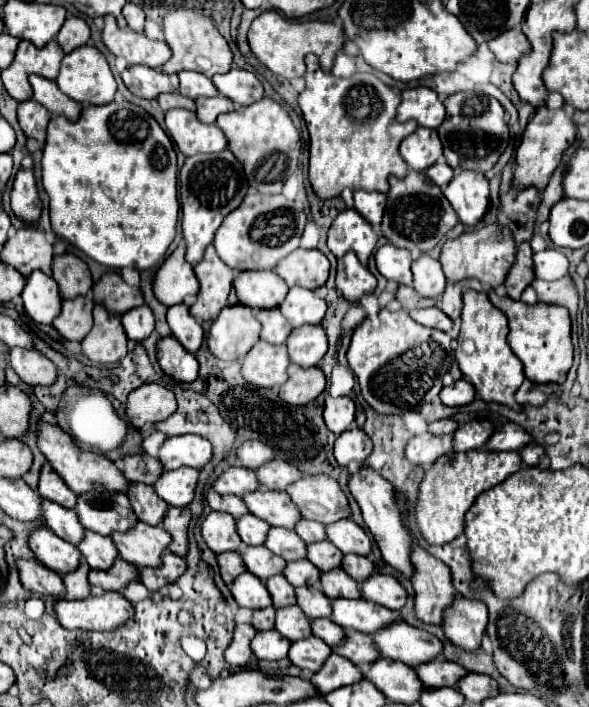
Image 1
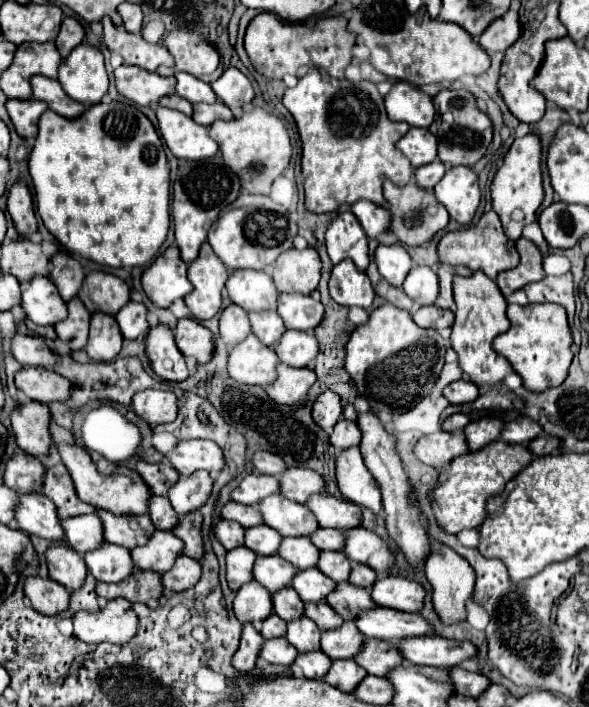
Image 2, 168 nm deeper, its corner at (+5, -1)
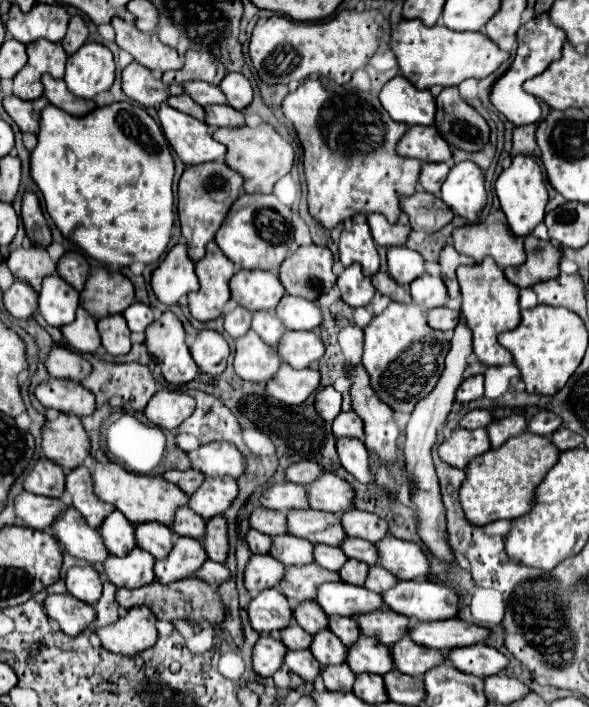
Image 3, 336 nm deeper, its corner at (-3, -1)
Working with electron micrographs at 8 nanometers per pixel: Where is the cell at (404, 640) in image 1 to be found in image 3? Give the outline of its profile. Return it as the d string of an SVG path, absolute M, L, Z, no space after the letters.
M474 644L450 650L448 660L454 664L454 668L480 678L488 678L506 670L510 662L502 652L486 644Z

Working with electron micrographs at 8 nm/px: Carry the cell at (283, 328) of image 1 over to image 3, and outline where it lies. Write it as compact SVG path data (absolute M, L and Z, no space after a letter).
M256 312L252 316L252 330L268 344L276 346L280 342L280 336L286 332L284 324L280 324L278 316L272 312Z

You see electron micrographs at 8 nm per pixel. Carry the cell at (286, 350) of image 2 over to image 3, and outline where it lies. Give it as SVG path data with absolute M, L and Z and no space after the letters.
M284 332L278 344L280 358L292 368L308 368L324 354L324 344L314 332Z

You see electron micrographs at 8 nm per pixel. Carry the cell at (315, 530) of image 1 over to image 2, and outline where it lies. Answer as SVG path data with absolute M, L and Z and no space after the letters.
M318 528L310 534L310 540L320 550L342 550L340 544L344 544L344 532L334 528Z

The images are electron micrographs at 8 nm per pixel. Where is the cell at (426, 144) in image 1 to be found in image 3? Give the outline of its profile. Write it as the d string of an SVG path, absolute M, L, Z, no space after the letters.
M410 126L396 144L396 152L400 152L400 156L416 158L420 162L452 164L450 146L434 126Z

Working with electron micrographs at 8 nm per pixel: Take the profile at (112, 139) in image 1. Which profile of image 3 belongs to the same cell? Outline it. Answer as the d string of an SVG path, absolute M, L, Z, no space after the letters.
M114 102L80 118L48 104L42 110L38 144L30 154L30 174L62 236L76 242L94 260L130 266L132 262L156 262L164 254L174 224L174 160L160 126L138 104Z

